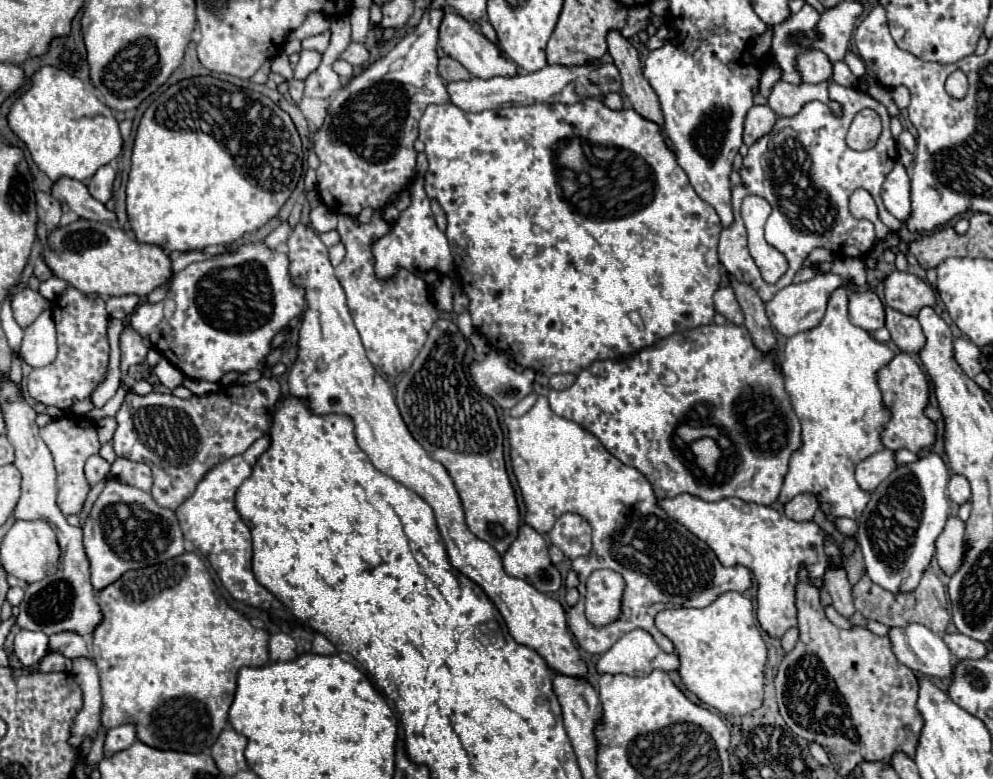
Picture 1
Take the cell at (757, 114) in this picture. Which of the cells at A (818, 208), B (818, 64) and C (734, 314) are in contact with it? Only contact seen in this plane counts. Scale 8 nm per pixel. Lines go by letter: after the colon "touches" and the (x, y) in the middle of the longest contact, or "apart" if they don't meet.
A: touches (764, 134)
B: apart
C: apart

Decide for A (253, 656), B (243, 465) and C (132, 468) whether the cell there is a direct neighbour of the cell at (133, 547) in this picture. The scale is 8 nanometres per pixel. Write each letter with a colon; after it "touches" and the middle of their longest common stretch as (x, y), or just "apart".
A: touches (139, 568)
B: touches (180, 527)
C: touches (130, 485)

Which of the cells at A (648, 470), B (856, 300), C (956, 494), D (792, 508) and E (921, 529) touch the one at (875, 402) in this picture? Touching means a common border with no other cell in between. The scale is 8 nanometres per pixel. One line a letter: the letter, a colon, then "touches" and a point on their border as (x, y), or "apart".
A: touches (798, 424)
B: touches (849, 318)
C: apart
D: touches (806, 492)
E: touches (865, 506)

